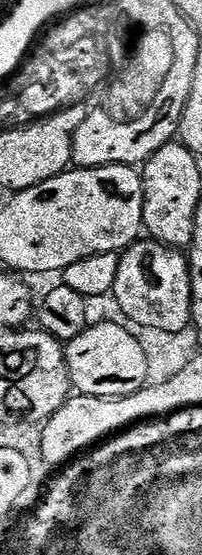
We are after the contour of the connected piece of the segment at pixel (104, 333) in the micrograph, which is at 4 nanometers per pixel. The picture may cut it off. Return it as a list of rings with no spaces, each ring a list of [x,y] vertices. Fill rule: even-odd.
[[[116,324],[89,326],[65,346],[69,380],[77,394],[96,398],[126,398],[144,390],[149,382],[142,345]]]

